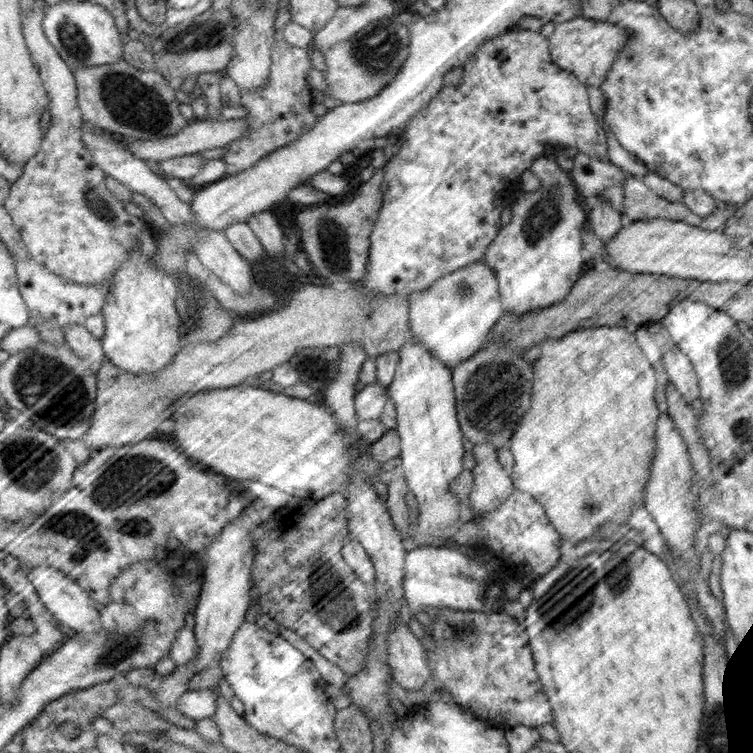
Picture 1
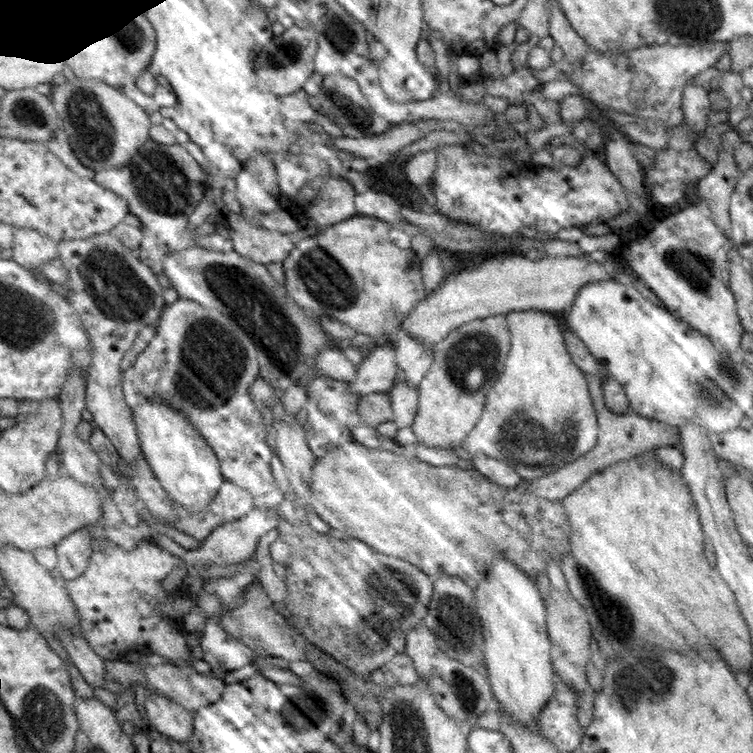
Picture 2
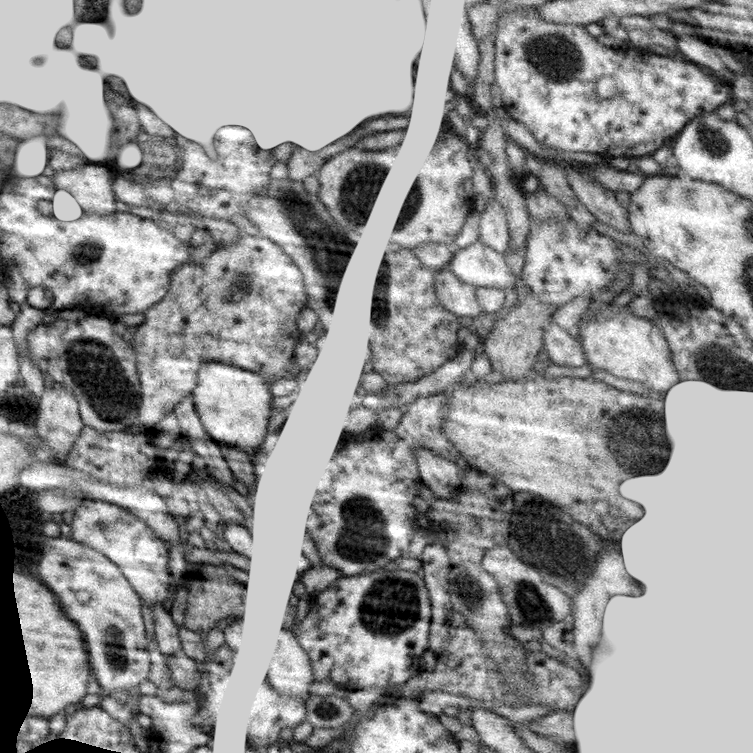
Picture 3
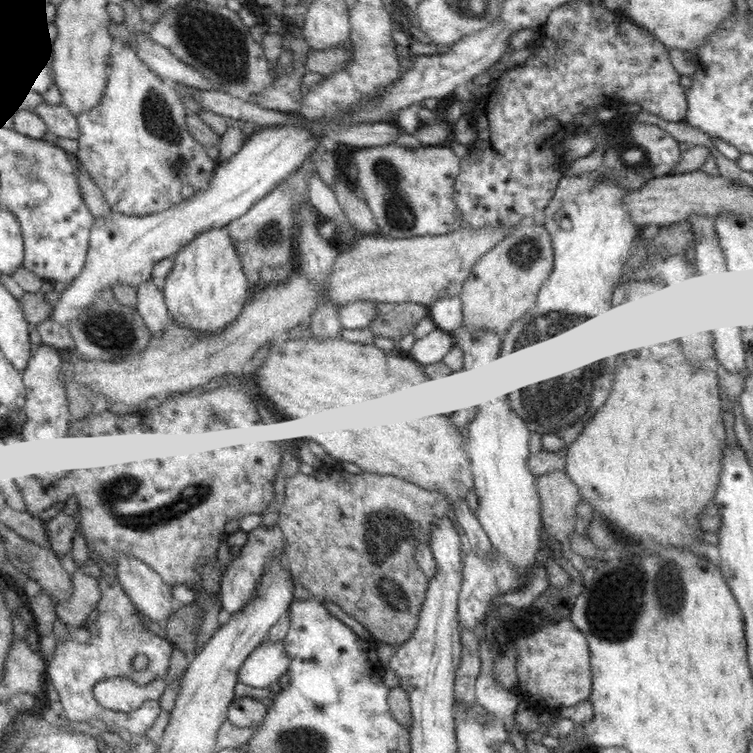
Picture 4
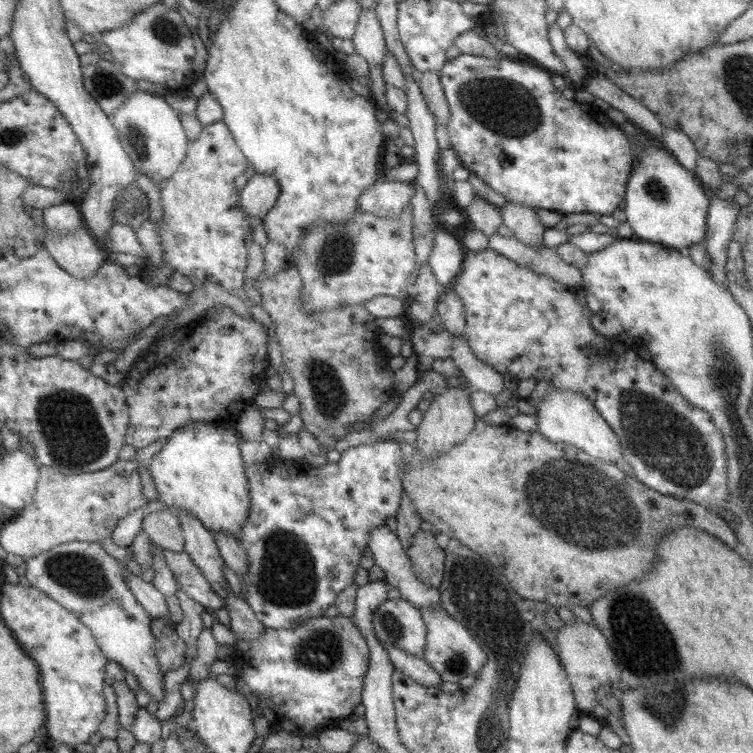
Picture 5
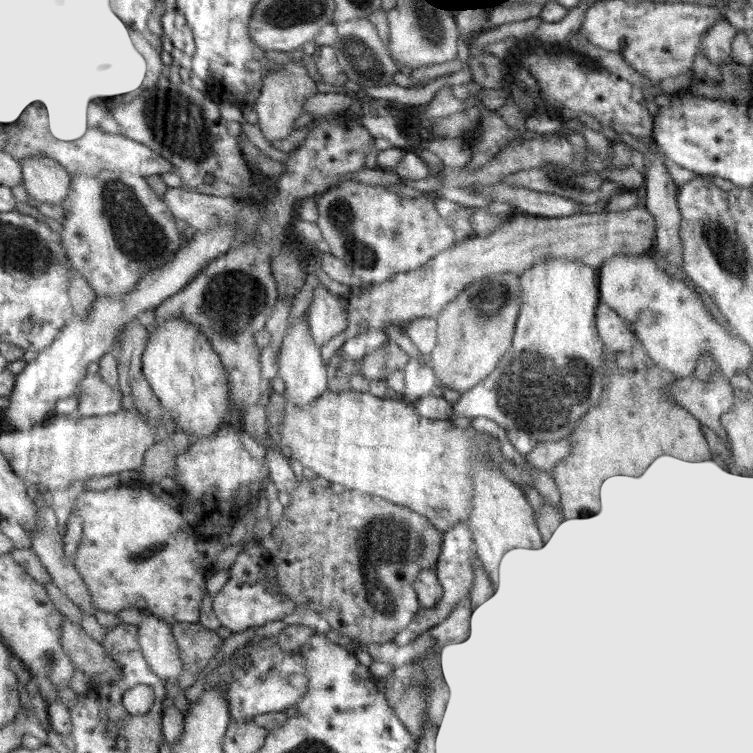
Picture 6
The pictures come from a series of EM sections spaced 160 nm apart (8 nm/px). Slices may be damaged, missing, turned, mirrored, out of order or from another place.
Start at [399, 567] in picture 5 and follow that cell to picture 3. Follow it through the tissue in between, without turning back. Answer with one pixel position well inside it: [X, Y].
[444, 479]

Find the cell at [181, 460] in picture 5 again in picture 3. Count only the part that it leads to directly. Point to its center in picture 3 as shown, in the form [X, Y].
[235, 407]

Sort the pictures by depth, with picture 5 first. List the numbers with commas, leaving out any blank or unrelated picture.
5, 3, 2, 6, 4, 1

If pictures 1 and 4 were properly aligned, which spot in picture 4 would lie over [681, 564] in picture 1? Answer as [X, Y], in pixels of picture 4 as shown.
[735, 549]

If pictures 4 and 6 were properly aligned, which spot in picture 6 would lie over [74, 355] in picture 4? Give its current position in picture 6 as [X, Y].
[55, 420]

